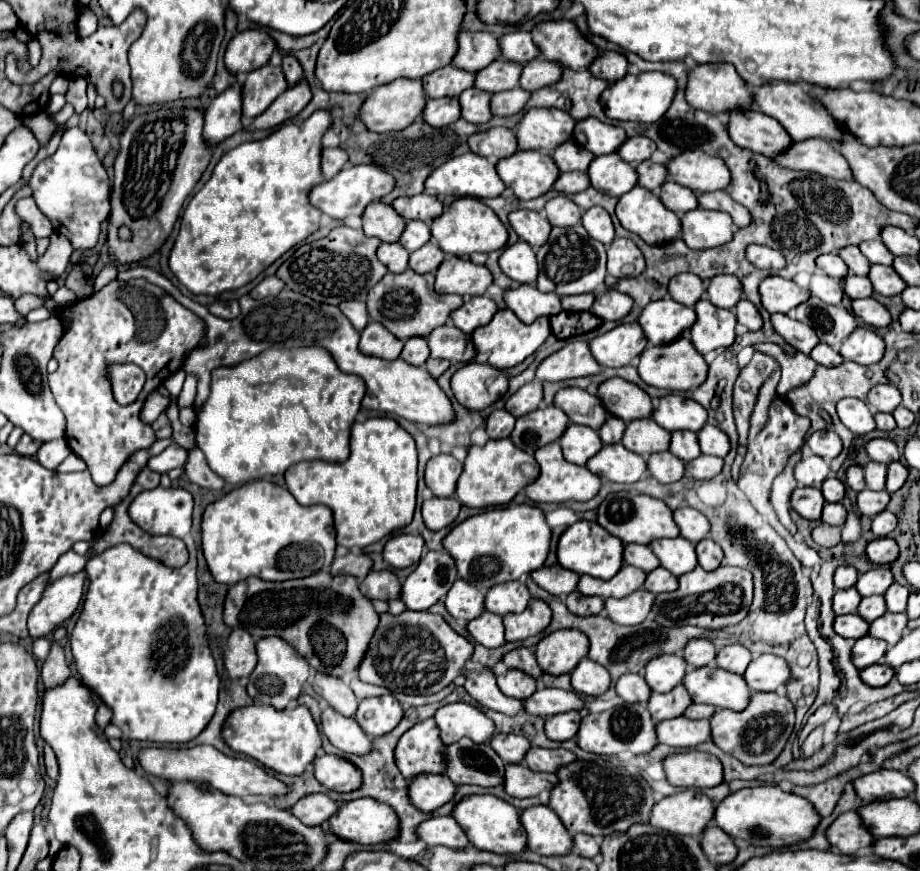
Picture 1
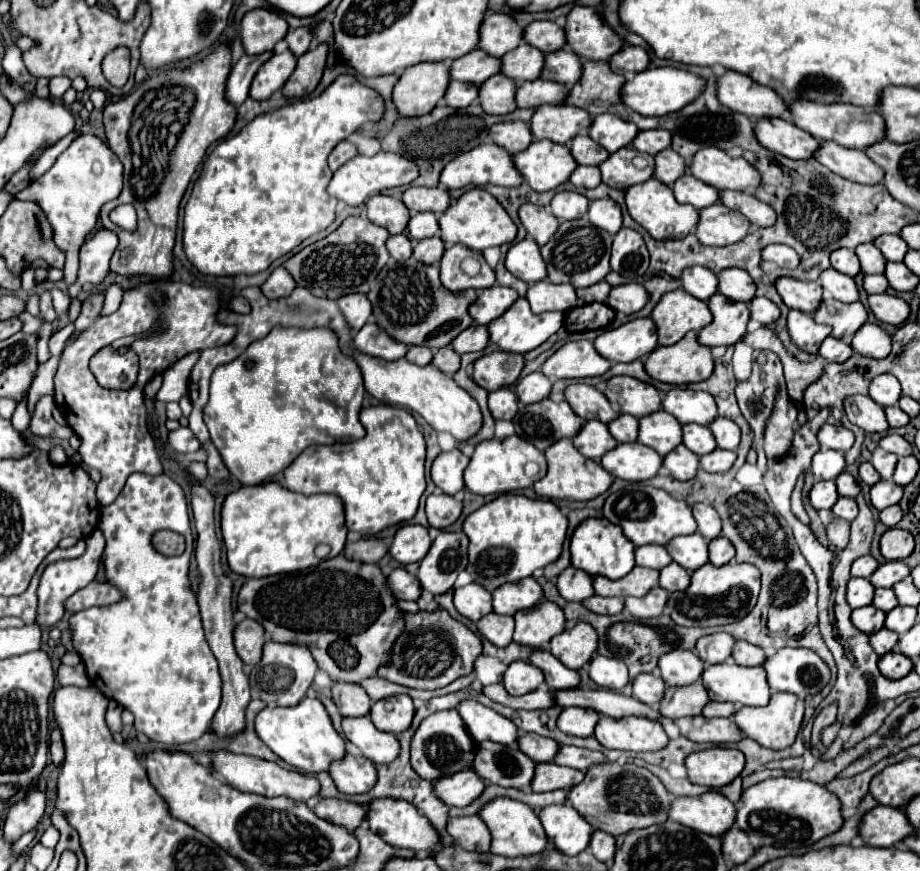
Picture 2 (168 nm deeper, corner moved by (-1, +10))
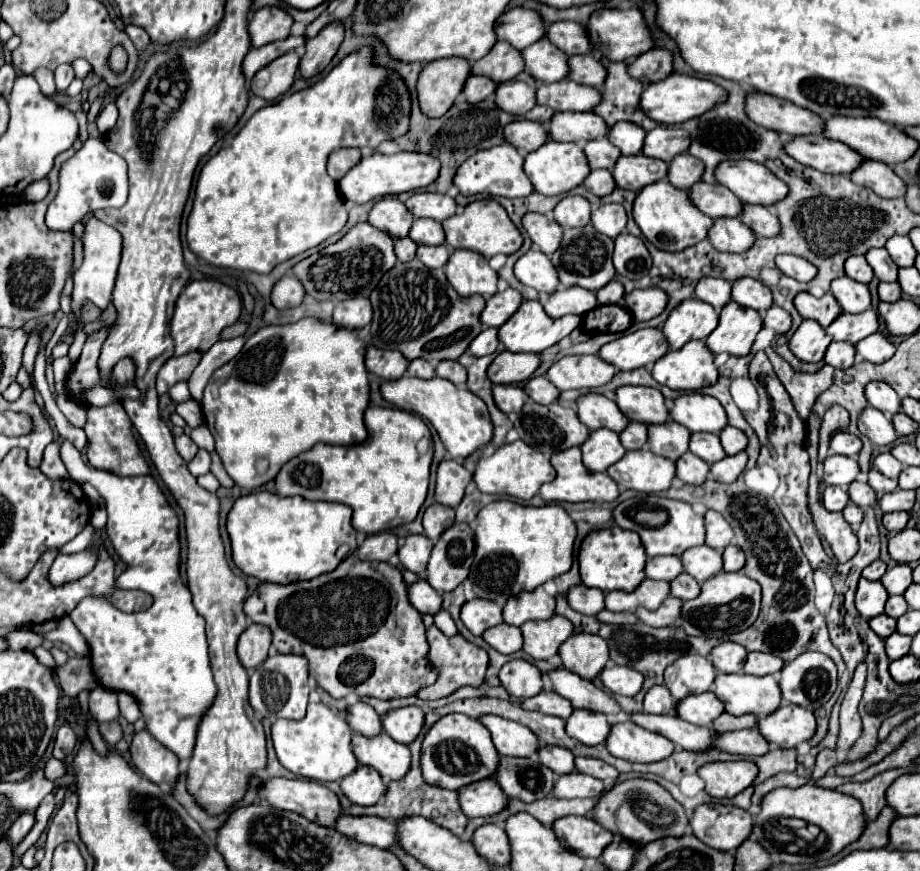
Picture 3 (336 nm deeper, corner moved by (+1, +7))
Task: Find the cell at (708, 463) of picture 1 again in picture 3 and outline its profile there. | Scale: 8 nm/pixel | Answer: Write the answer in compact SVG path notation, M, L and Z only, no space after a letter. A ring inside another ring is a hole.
M744 451L736 455L726 455L724 459L710 465L710 477L720 483L732 483L744 471L746 461L748 461L748 455Z

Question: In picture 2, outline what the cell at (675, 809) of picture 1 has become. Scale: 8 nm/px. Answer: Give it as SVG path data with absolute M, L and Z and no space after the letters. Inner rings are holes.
M706 792L696 798L676 798L670 806L670 818L692 830L722 836L734 824L736 806L720 792Z

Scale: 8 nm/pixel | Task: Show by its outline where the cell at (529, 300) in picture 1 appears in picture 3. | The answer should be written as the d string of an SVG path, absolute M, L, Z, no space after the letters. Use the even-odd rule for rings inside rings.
M568 287L568 289L556 289L554 293L548 295L548 301L542 303L544 311L548 317L558 319L568 313L574 315L584 315L588 309L596 307L596 295L588 289L580 287Z

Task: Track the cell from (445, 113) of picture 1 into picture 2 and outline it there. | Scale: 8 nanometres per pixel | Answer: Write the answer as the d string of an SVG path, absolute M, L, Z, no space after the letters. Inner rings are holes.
M450 82L450 88L444 96L446 104L452 108L466 108L470 106L476 98L478 98L478 84L470 84L470 82Z

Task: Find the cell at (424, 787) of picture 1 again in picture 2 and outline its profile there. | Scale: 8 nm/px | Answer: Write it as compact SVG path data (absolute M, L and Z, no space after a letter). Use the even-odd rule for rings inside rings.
M474 770L458 772L434 782L434 792L438 794L438 798L448 806L460 808L472 804L482 794L484 788L486 788L484 780Z

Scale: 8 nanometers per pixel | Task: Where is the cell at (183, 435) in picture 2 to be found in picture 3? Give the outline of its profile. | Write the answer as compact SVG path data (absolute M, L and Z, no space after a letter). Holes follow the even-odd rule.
M188 435L174 437L174 441L176 441L176 449L178 449L178 453L180 453L180 457L182 457L184 461L190 461L190 459L196 455L198 445L196 445Z

